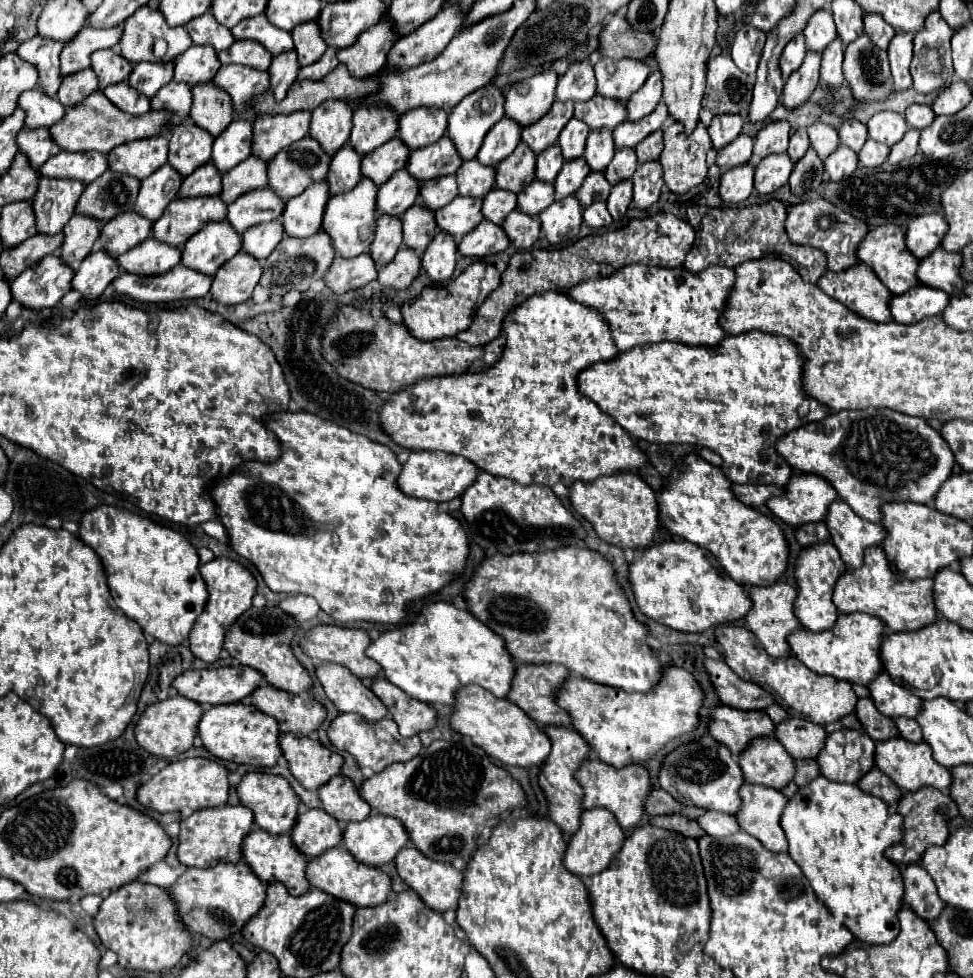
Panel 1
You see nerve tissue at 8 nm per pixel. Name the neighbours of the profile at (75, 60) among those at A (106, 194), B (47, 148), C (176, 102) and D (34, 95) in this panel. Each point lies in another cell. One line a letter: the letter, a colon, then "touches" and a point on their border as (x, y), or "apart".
A: apart
B: apart
C: apart
D: apart

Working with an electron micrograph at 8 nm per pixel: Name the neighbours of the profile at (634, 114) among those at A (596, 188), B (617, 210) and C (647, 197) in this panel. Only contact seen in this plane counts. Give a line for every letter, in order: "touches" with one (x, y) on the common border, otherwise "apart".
A: apart
B: apart
C: apart

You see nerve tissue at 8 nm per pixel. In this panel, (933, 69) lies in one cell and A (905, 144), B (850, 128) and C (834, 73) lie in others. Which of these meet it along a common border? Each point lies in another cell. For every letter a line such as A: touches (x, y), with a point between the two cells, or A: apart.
A: apart
B: apart
C: apart

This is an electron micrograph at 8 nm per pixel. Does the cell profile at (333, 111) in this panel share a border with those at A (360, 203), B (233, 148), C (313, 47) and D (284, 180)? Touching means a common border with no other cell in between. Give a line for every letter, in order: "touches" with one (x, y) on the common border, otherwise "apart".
A: apart
B: apart
C: apart
D: touches (319, 145)

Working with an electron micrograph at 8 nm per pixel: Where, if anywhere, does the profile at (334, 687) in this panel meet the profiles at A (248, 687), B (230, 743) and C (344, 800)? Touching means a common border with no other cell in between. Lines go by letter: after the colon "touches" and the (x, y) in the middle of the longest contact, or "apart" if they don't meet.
A: apart
B: apart
C: apart

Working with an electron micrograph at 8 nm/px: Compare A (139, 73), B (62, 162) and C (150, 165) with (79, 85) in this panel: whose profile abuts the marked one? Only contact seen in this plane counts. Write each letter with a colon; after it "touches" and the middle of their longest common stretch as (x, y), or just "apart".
A: apart
B: apart
C: apart

